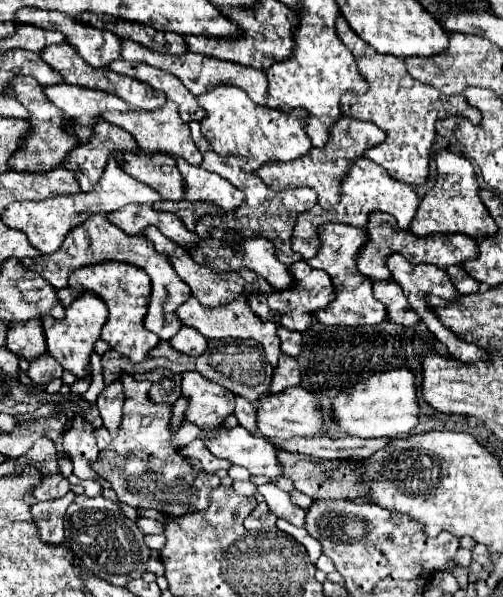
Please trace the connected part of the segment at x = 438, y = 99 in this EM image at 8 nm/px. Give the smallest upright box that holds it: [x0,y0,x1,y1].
[337,17,481,185]

